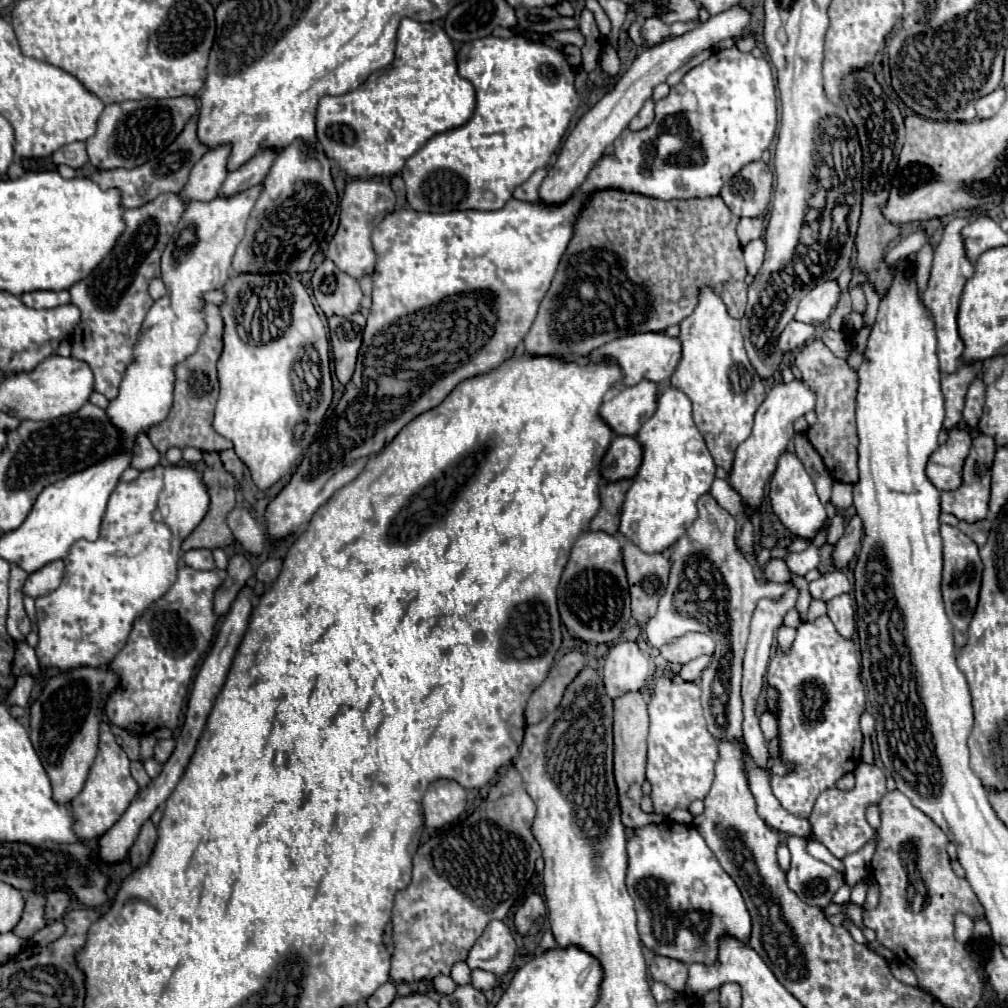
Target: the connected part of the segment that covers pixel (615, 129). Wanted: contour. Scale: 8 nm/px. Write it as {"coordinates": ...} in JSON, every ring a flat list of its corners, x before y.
{"coordinates":[[732,7,728,11,722,11,714,17,710,17,698,29,688,31,682,37,672,37,654,47,644,49,634,59,634,63,620,75,616,85,592,109,588,109,582,115,582,119,578,121,574,131,568,135,568,139,564,141,562,151,556,159,556,165,548,171,548,175,544,177,544,181,540,185,540,199,546,203,566,201,584,183,584,179,586,179,588,171,592,169,592,165,596,163,596,159,602,157,602,153,606,153,606,149,614,143,614,139,628,127,630,119,640,111,640,107,652,95,652,89,656,85,664,83,672,71,680,69,684,63,688,63,694,55,702,53,704,49,714,47,718,41,738,39,740,35,744,35,748,29,748,23,750,23,750,13,744,7]]}

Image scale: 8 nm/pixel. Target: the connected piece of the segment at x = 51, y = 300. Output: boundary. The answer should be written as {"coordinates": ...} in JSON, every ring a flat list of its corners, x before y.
{"coordinates":[[32,291,32,293,24,293,20,299,24,301,24,305,32,309,54,309,70,303,70,293,68,291]]}

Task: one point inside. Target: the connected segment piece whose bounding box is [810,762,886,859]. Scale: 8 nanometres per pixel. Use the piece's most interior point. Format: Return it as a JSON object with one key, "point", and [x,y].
{"point":[839,822]}

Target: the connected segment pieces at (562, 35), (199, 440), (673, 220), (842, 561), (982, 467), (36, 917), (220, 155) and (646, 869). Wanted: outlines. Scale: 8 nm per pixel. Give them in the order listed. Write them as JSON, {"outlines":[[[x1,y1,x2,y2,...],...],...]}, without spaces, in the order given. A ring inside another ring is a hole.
{"outlines":[[[578,29,574,31,560,31,560,33,552,33,554,39,558,39,562,45,576,45,576,47,582,47,584,45,584,37,580,35]],[[206,305,204,307,204,317,206,317,206,331,200,337,200,345,194,355,190,355,186,361,176,365,176,383,174,383,174,403,168,413,168,417,148,429,148,437,152,445,160,451,166,453,168,447,196,447,202,453,206,451,224,451,232,449,232,443,218,435,212,427,212,417,214,417,214,405,218,401,218,375,216,375,216,361,222,353,222,331,224,331,224,321,220,317,220,309,216,305]],[[616,189,594,193,576,221,574,237,558,265,544,301,540,303,538,319,532,323,532,329,524,339,524,349,534,355,550,353,578,359,616,337,666,331,694,311,702,287,712,287,712,291,722,297,728,313,734,319,742,319,746,309,746,265,736,237,738,221,740,219,720,197,656,201,652,197]],[[854,515,848,521,842,539,838,539,838,543,834,545,832,563,836,569,844,569,854,559,856,551,860,549,860,539,862,539,862,521,858,515]],[[976,431,978,435,974,435,972,439,972,447,970,447,970,455,966,457,964,463,964,481,962,485,952,491,952,493,942,493,942,511,956,515,962,521,982,521,988,515,988,499,990,499,990,465,994,461,994,453,996,453,996,443,992,441,992,437]],[[30,893,26,899,22,919,14,927,14,935,22,937,22,939,32,939,32,935,36,931,40,931,44,925,46,925,46,921,44,921,44,895,42,893]],[[218,145,210,149,194,167,192,177,188,185,184,187,184,193,178,193,184,203,192,201,196,197,198,201,210,201,220,193,220,187,228,175,228,157,230,157,230,145]],[[664,821,658,825,646,825,644,829,636,829,634,837,628,839,628,875,626,885,628,893,634,899,634,909,638,915,638,933,642,943,654,951,656,955,672,957,684,963,704,963,710,965,716,961,718,953,718,937,730,933,740,941,750,939,750,913,742,899,742,893,734,879,720,867,714,853,704,843,702,835,696,831,694,825,670,823]]]}

